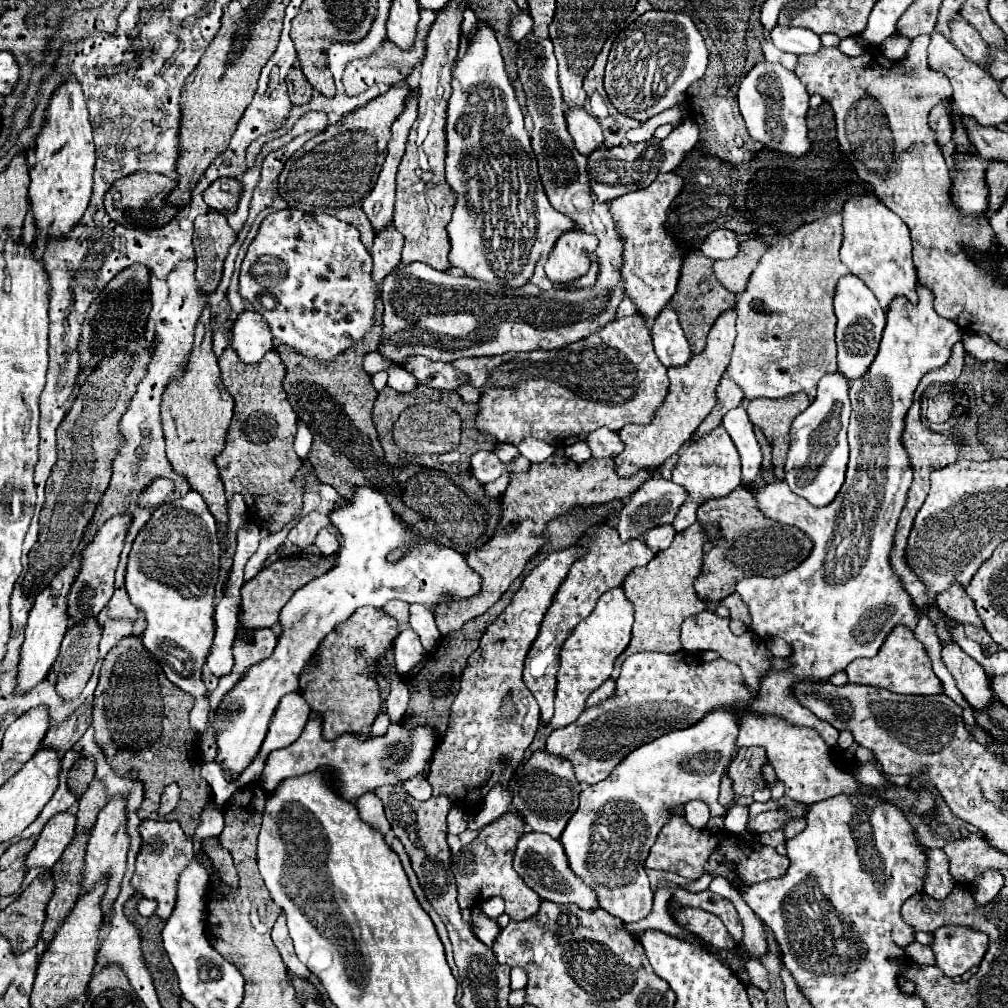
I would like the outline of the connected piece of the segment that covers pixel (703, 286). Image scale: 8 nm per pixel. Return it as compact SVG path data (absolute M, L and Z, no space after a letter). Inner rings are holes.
M692 251L682 261L678 291L672 297L672 305L676 307L676 311L680 315L680 325L688 337L688 343L690 343L690 349L694 355L704 351L708 331L714 325L716 317L720 317L720 313L726 313L728 309L734 309L734 305L736 305L736 295L730 293L728 289L724 289L724 285L716 279L716 275L712 271L712 265L714 265L714 261L710 257L706 257L700 251Z

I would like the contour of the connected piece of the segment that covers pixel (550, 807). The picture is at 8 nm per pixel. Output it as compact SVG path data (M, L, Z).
M542 749L534 751L532 757L522 765L522 769L514 773L514 777L510 781L510 789L514 795L512 805L524 817L528 829L548 833L554 839L560 839L570 817L578 809L580 785L574 777L572 765L560 757L548 755Z

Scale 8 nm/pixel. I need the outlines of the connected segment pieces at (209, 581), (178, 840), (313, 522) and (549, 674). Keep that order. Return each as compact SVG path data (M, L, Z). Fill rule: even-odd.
M194 491L154 511L132 545L126 569L126 591L132 603L146 613L142 643L160 661L166 677L196 697L190 721L198 733L206 729L206 717L202 713L202 705L206 707L206 687L201 669L216 633L214 587L218 583L218 571L220 543L216 521L204 499Z
M144 821L140 825L140 833L142 833L142 849L136 859L136 873L132 879L132 887L146 899L158 901L158 909L154 915L166 921L176 905L178 877L194 857L194 845L192 839L180 829L176 821Z
M312 511L310 515L302 517L296 527L290 531L288 535L288 545L296 545L298 549L306 549L310 545L314 545L314 539L318 535L318 531L322 527L330 527L330 511L320 513L320 511Z
M594 525L594 527L602 527L598 531L596 537L580 537L584 541L588 541L588 555L578 559L572 567L570 573L566 577L566 581L560 585L558 593L554 595L554 601L542 621L540 633L528 651L526 657L526 665L524 665L524 683L528 685L528 689L532 691L532 695L536 697L538 705L540 705L540 717L544 723L550 723L552 715L554 715L554 693L556 693L556 673L560 667L560 649L564 645L564 641L568 639L568 635L576 629L576 625L586 619L592 609L596 607L596 601L600 599L602 593L606 593L608 589L620 587L622 581L628 577L628 573L634 567L642 567L648 565L648 561L654 557L654 553L650 551L650 547L644 541L628 541L622 543L616 529L610 529L608 525Z

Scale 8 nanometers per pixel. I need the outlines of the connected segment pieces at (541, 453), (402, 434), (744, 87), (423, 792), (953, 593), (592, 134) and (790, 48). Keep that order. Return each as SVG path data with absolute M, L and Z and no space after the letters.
M526 437L520 445L518 451L520 455L524 455L531 463L541 463L549 456L553 455L557 450L556 445L550 445L544 441L534 439L534 437Z
M418 385L410 393L398 393L392 387L386 387L378 393L374 403L374 423L378 429L378 437L384 447L384 455L394 465L418 463L424 467L434 467L446 473L466 473L470 471L472 453L486 449L492 451L496 447L496 439L480 433L476 429L476 403L464 403L456 391L438 391L426 385Z
M768 61L756 63L738 89L740 113L746 121L748 133L766 147L792 157L806 155L810 147L806 127L806 113L810 107L808 99L810 95L804 83L792 71L784 69L782 65L772 65Z
M420 775L404 781L402 785L404 785L404 789L406 789L414 799L428 801L428 799L432 797L432 787L430 787L430 783L428 783L424 777L420 777Z
M952 585L948 587L944 593L936 595L936 605L940 607L940 611L944 615L948 615L950 619L958 621L958 623L970 623L976 627L982 627L982 621L976 613L974 601L968 597L966 589L960 585Z
M566 107L564 109L568 133L574 139L576 149L582 155L590 155L594 149L602 145L602 127L596 117L586 113L582 107Z
M776 25L770 33L774 45L780 51L804 55L804 53L818 53L822 47L822 41L816 33L806 29L792 29L792 27L780 27Z

